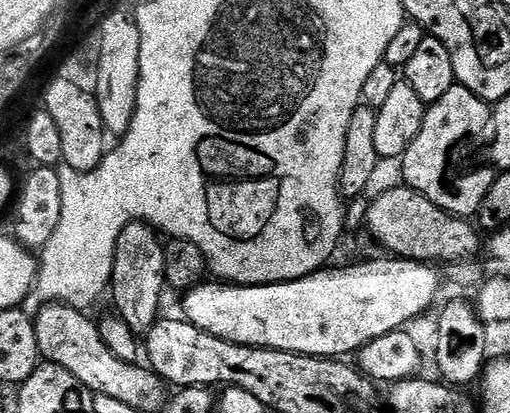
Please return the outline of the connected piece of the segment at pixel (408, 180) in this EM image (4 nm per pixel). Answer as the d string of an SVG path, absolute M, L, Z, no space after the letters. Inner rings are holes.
M460 85L447 89L439 101L428 104L423 125L404 153L404 182L439 205L439 209L462 217L476 216L479 205L483 205L483 197L487 197L487 189L491 189L494 172L465 171L465 162L476 153L484 139L486 142L492 121L490 104L471 93L471 89Z

